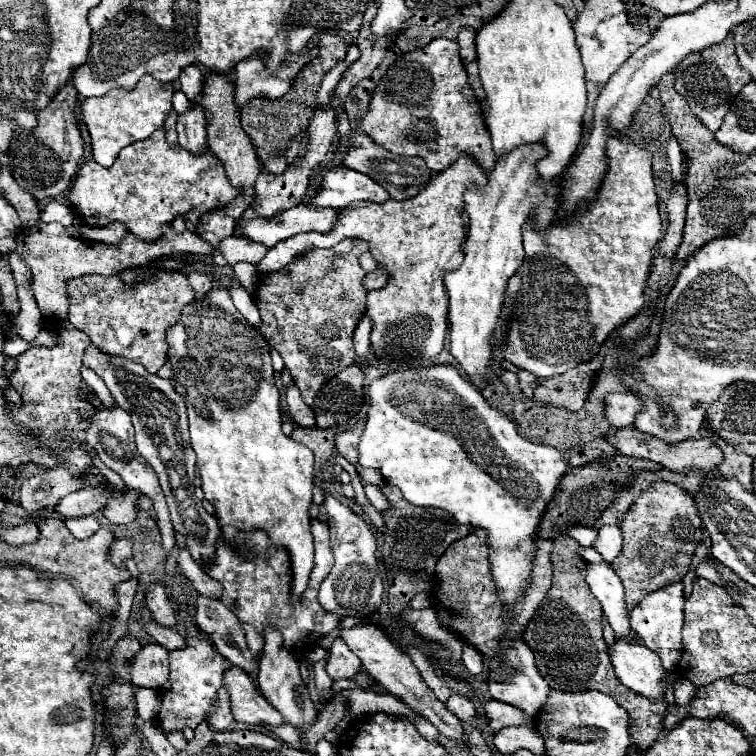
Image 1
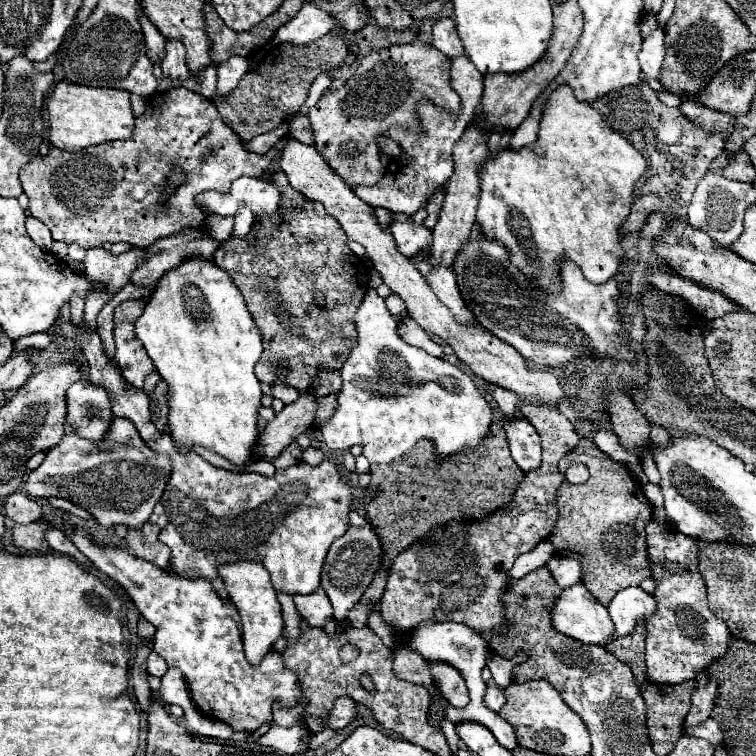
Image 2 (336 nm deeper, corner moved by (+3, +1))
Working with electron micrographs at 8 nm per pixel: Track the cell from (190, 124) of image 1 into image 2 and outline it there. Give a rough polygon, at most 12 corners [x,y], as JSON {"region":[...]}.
{"region":[[166,41],[160,61],[162,75],[190,77],[186,49],[178,41]]}

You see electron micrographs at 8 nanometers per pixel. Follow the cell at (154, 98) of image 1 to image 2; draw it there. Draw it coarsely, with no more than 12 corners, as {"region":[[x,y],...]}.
{"region":[[60,81],[48,139],[80,151],[134,129],[130,93]]}

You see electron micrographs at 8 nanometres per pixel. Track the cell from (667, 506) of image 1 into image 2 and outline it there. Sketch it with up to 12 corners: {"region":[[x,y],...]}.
{"region":[[590,439],[560,459],[548,541],[604,607],[650,577],[652,505]]}

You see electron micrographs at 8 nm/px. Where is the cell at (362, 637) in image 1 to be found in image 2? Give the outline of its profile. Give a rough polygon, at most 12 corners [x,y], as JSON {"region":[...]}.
{"region":[[322,587],[312,595],[294,595],[300,617],[324,627],[332,605]]}

